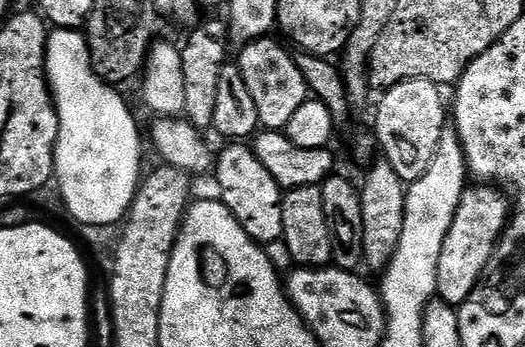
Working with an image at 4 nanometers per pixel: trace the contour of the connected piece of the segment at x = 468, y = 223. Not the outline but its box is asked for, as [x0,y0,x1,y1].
[435,183,509,307]

